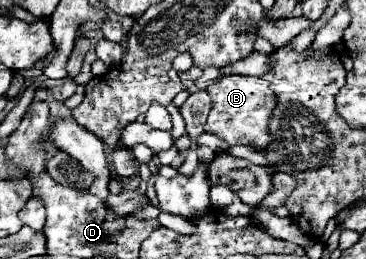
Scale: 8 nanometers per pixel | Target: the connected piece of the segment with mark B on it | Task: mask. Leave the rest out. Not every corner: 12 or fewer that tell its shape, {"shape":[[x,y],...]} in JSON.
{"shape":[[226,75],[208,87],[204,125],[230,145],[264,149],[276,105],[266,79]]}

